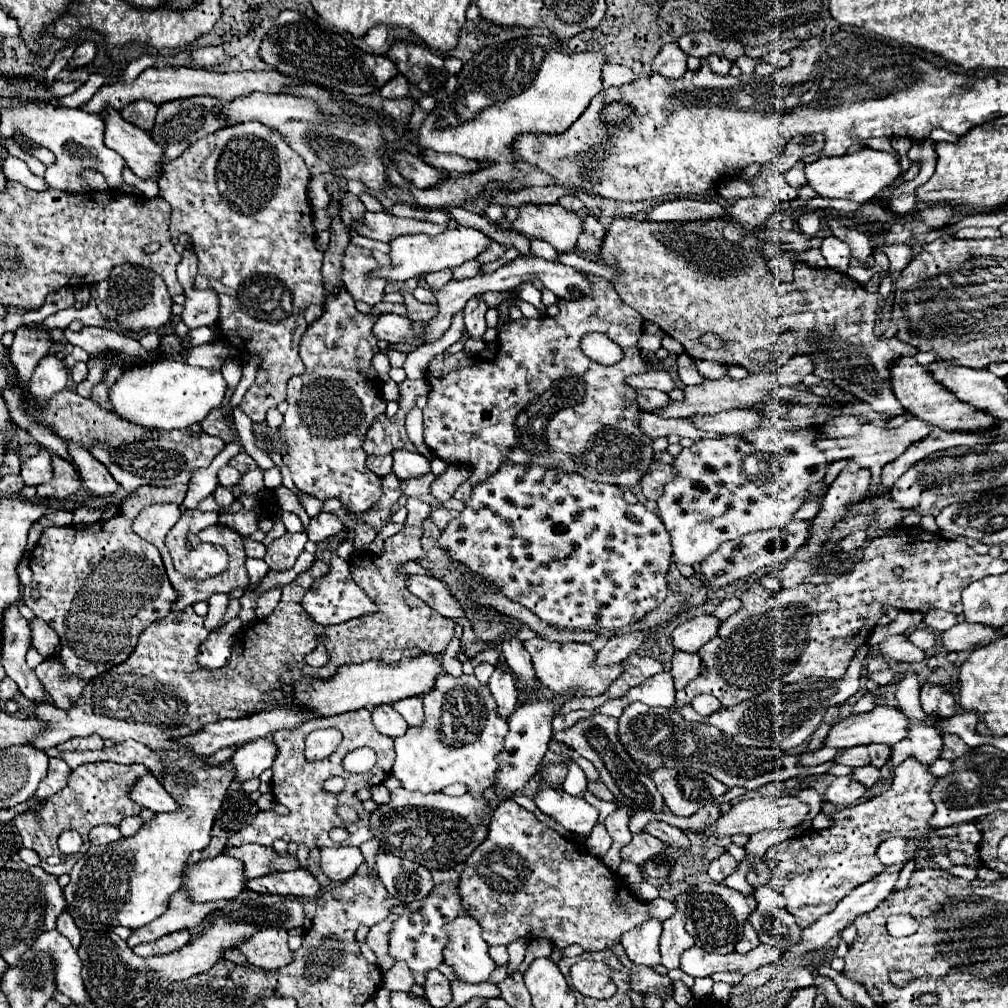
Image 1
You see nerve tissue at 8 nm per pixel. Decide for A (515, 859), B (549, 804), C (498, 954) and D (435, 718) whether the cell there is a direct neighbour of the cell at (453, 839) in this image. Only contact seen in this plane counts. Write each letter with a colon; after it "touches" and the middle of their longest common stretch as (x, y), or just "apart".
A: touches (477, 845)
B: apart
C: apart
D: touches (419, 791)

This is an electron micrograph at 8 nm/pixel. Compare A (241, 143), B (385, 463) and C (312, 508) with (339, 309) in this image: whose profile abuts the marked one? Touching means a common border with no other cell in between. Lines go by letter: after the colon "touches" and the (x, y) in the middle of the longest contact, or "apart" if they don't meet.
A: touches (301, 362)
B: touches (370, 469)
C: touches (312, 495)

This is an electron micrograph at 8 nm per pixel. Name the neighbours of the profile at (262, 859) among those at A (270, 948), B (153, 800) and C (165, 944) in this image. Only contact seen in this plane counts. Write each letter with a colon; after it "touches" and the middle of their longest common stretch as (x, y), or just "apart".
A: apart
B: apart
C: apart

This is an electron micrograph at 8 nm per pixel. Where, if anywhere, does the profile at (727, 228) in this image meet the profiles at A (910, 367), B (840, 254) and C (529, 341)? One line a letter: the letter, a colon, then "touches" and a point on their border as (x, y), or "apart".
A: touches (892, 388)
B: touches (836, 270)
C: touches (626, 303)

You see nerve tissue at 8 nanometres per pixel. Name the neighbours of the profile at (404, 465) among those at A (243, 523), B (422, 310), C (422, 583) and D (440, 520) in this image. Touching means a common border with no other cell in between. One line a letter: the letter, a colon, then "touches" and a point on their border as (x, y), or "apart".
A: apart
B: apart
C: apart
D: apart

